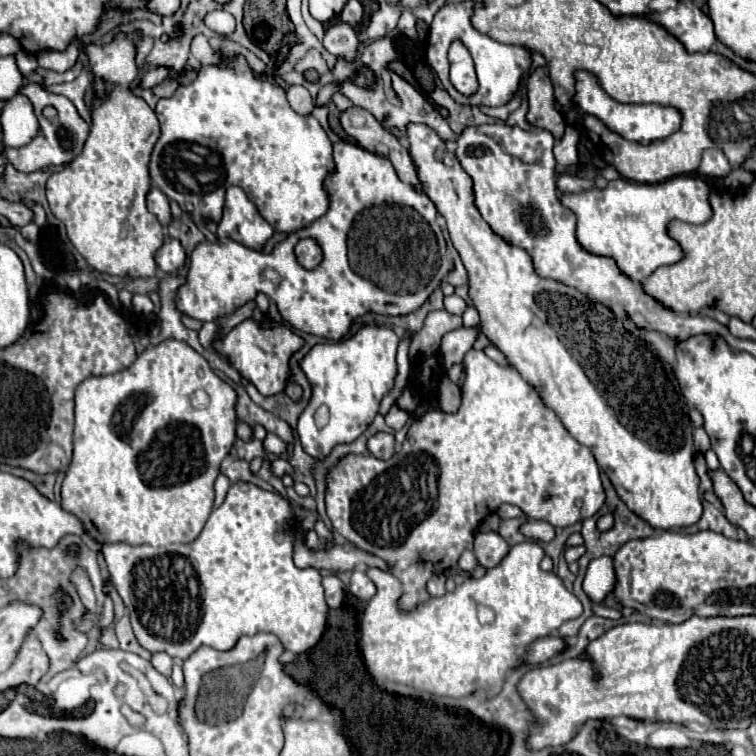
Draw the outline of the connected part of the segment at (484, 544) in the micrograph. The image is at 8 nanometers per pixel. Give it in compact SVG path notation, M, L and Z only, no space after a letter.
M478 532L474 536L474 554L484 568L494 568L508 552L506 540L496 532Z

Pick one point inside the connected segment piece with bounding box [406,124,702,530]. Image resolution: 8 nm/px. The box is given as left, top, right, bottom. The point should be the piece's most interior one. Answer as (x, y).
(610, 389)

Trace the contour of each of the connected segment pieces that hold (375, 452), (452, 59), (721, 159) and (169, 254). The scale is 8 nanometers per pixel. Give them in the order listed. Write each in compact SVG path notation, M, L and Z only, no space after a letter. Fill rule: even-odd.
M388 432L374 434L372 438L368 438L368 450L372 456L388 460L394 454L394 434Z
M454 42L448 50L448 60L450 82L460 94L472 96L478 90L478 80L470 53L462 44Z
M708 148L704 152L702 164L698 168L700 174L710 176L710 178L724 178L730 170L732 170L732 166L728 164L728 160L720 148Z
M166 238L162 248L156 252L156 264L162 272L174 274L178 268L182 268L186 262L186 252L176 238Z

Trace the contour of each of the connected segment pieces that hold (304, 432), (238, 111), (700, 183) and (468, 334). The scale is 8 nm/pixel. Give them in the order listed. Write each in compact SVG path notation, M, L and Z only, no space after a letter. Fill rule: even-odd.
M366 326L354 336L332 344L318 344L306 354L300 366L312 384L312 400L298 418L296 426L298 440L306 454L316 460L324 460L330 456L336 444L354 442L370 426L378 414L382 396L394 384L398 344L400 340L390 328ZM320 406L326 406L330 414L326 426L322 428L318 428L314 420L314 414Z
M236 58L228 68L202 66L192 84L178 86L172 98L158 102L156 108L162 134L150 156L150 180L192 218L204 222L218 222L222 218L226 188L240 186L274 230L286 234L296 232L312 224L328 208L322 182L334 168L332 144L314 116L300 116L288 106L286 92L280 86L260 80L248 70L236 72L236 64L246 62L244 58Z
M676 176L658 184L618 178L608 182L604 190L590 188L574 196L560 196L560 202L578 218L578 242L588 252L614 256L618 268L638 282L646 280L658 266L672 266L684 258L682 246L668 236L668 224L672 220L704 224L712 216L710 186L704 178L694 176Z
M462 326L462 328L456 328L456 330L448 332L442 338L442 344L440 344L440 362L442 362L442 366L448 370L454 362L462 362L464 354L474 346L478 334L480 334L478 326L472 326L472 328Z

